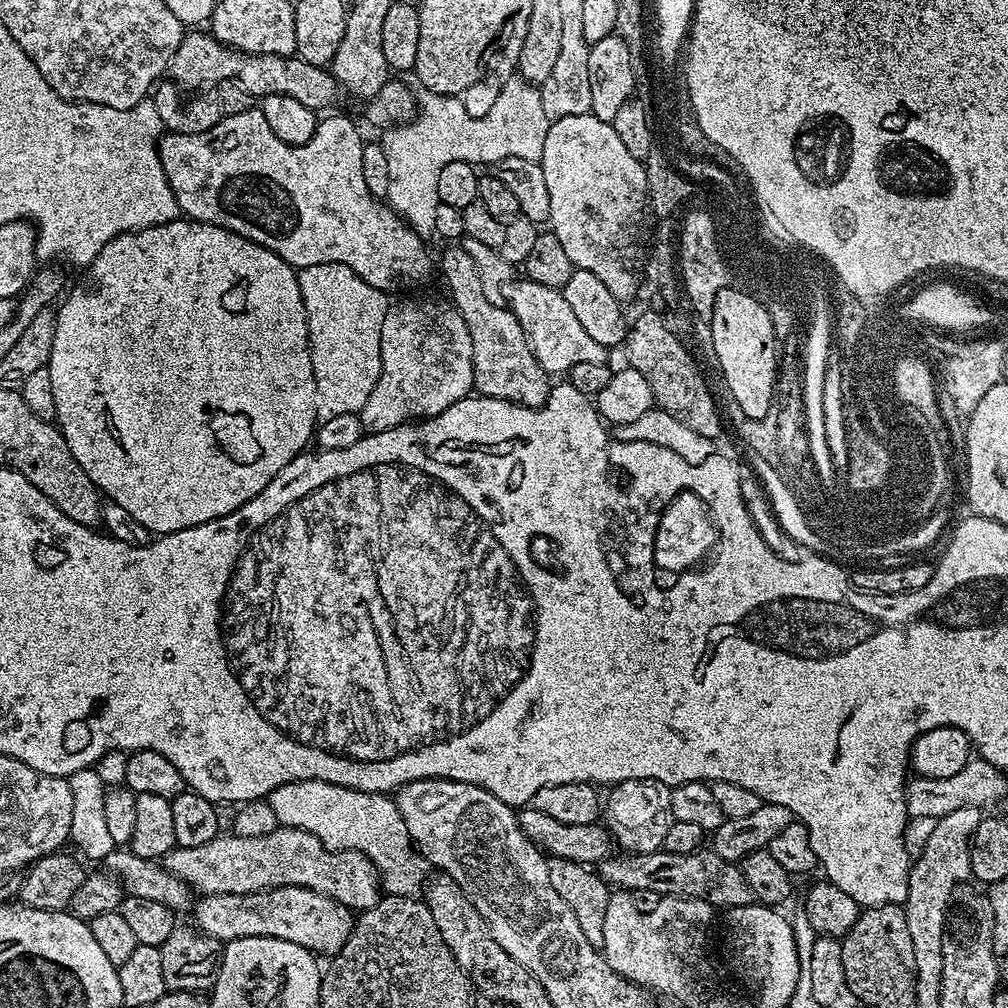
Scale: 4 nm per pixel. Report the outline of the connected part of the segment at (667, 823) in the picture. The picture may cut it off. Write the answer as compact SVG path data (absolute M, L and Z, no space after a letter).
M627 780L615 785L606 796L606 827L613 841L628 854L658 852L664 847L666 830L672 825L672 788L657 780Z

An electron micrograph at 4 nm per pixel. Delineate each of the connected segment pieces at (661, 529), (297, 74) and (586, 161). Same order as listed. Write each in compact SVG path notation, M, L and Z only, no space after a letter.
M691 489L680 492L671 503L661 509L659 524L652 541L653 566L651 569L654 586L662 594L667 594L674 582L680 581L684 576L691 574L697 566L703 565L710 554L714 554L718 550L718 545L722 543L718 522L711 519L709 510L710 504Z
M192 30L185 35L178 46L170 65L170 76L173 76L184 88L200 90L203 84L215 86L223 80L236 80L238 86L244 87L253 98L270 94L286 94L302 102L302 106L313 110L328 108L336 100L338 85L328 68L310 66L302 62L300 57L270 56L239 52L236 48L227 48L220 44L211 34L204 30Z
M591 114L551 121L539 161L550 190L550 230L576 268L602 278L614 298L627 302L642 282L635 270L639 227L650 210L645 165L618 138L611 124Z

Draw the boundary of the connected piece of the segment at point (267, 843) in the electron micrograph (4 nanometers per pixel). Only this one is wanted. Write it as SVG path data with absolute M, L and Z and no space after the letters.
M277 826L272 833L262 837L221 834L206 842L206 846L175 847L162 857L162 863L171 876L177 876L193 893L200 896L250 894L266 892L269 888L312 888L353 910L373 908L382 898L382 877L370 858L361 852L332 852L321 840L314 838L314 834L301 828Z

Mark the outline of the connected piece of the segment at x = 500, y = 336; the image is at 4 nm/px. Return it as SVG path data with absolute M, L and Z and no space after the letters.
M461 246L445 248L448 249L440 256L440 272L448 283L450 302L462 314L470 330L470 342L474 346L475 391L482 396L520 404L523 408L543 408L548 401L550 376L532 353L518 318L511 308L495 299L486 298L478 266L466 250Z

